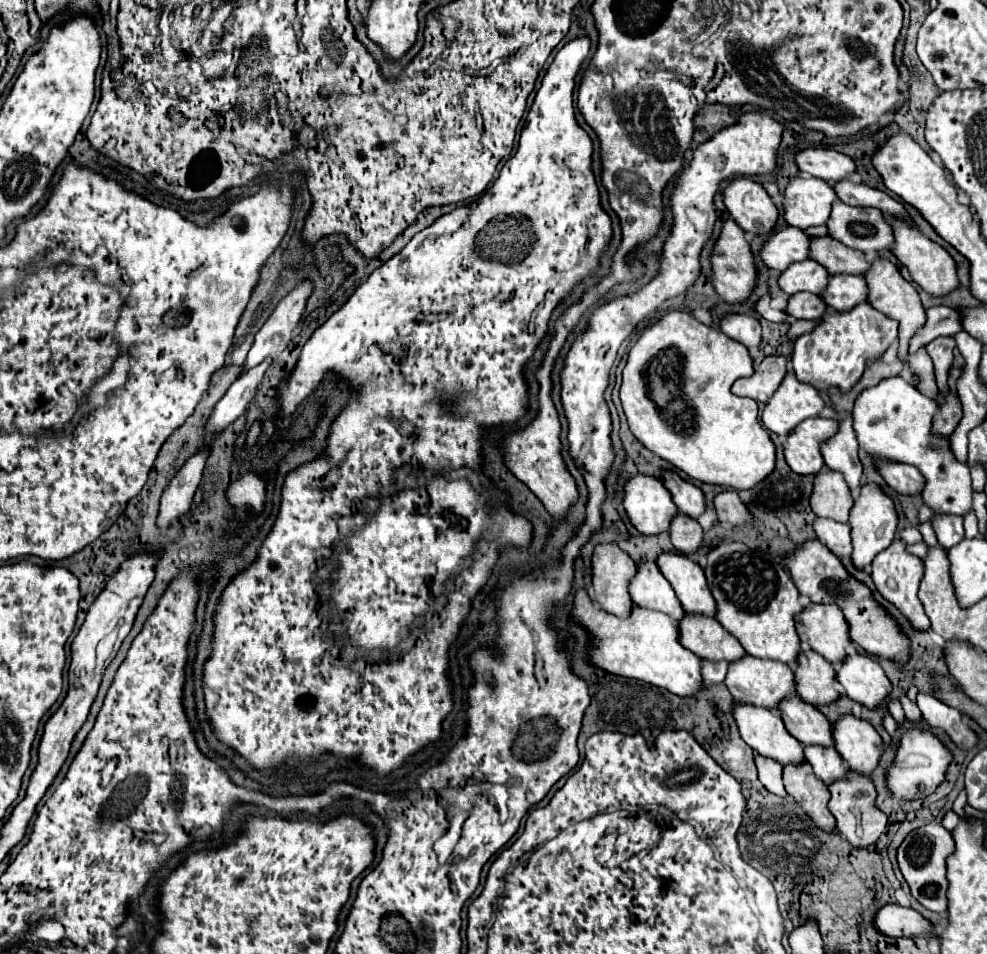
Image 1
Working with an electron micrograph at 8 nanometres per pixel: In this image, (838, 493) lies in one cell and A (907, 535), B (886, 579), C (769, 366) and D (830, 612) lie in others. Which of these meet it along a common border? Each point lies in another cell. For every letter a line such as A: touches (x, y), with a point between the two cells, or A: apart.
A: apart
B: apart
C: apart
D: apart

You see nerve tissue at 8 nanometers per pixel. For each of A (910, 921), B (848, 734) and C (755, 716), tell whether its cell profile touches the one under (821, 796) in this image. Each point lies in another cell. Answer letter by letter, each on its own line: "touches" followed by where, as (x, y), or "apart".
A: apart
B: apart
C: touches (794, 763)

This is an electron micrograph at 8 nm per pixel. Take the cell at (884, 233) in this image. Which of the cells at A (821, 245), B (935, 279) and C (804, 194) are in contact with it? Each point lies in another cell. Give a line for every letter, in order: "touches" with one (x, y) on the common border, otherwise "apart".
A: touches (847, 246)
B: touches (891, 230)
C: touches (830, 211)

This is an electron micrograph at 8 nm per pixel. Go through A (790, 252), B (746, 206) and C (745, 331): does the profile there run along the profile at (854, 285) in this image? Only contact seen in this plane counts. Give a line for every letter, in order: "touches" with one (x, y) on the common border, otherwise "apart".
A: apart
B: apart
C: apart

